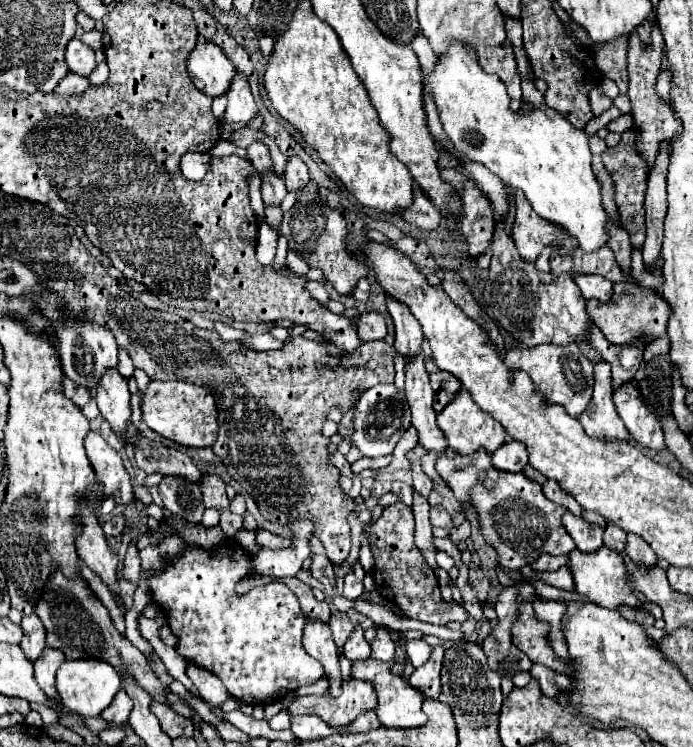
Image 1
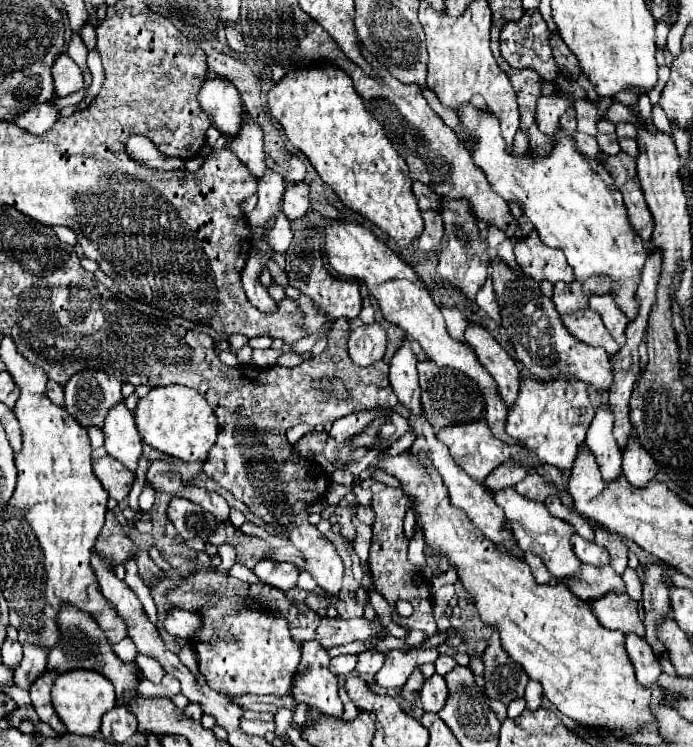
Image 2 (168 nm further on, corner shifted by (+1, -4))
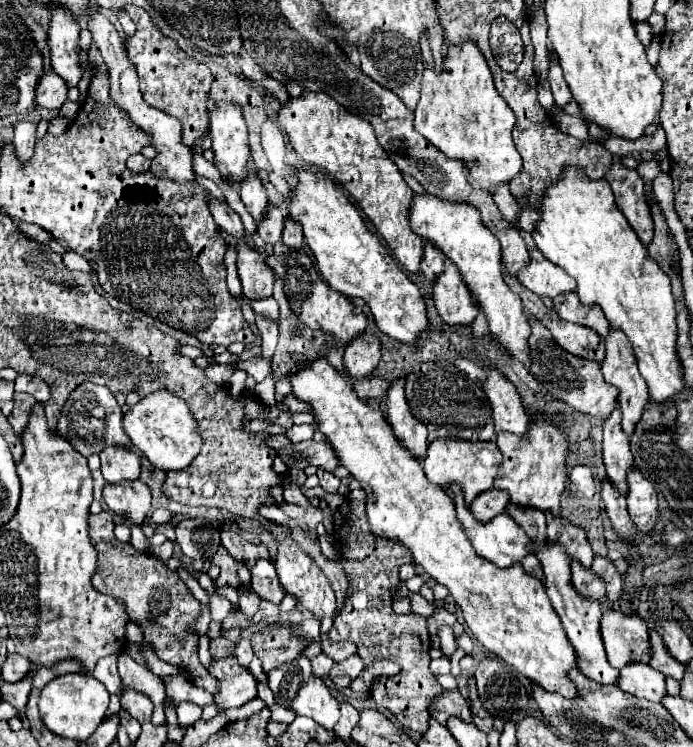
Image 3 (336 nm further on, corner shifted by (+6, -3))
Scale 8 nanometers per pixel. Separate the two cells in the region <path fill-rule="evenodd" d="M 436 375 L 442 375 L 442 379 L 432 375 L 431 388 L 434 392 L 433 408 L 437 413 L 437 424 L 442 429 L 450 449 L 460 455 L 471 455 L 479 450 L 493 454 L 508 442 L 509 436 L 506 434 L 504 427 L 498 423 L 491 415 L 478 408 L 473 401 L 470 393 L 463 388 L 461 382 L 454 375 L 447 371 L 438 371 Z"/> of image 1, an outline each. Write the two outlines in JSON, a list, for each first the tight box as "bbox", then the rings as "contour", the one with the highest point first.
[{"bbox":[431,371,463,414],"contour":[[[438,371],[436,375],[442,375],[442,379],[440,379],[440,377],[436,379],[436,377],[432,375],[431,382],[431,388],[435,395],[433,398],[433,408],[435,413],[438,414],[445,409],[445,405],[448,405],[449,402],[456,397],[457,393],[463,388],[463,385],[461,385],[461,382],[457,377],[447,373],[447,371],[442,371],[442,373]]]},{"bbox":[437,388,509,455],"contour":[[[464,388],[448,405],[445,405],[445,409],[441,413],[437,414],[437,424],[446,436],[450,449],[460,455],[471,455],[479,450],[493,454],[509,440],[504,427],[491,415],[478,408],[470,393]]]}]

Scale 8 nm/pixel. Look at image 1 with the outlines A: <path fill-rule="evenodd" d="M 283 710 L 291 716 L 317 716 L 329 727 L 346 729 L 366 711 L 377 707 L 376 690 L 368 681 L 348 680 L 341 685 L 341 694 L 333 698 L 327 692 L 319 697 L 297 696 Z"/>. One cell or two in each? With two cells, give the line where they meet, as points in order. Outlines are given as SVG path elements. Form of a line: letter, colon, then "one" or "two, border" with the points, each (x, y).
A: one

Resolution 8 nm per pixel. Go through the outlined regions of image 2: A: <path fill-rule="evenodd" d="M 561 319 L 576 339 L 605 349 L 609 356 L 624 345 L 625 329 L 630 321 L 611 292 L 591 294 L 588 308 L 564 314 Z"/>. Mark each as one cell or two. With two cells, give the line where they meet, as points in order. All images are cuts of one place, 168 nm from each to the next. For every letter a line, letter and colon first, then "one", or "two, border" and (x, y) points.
A: two, border (588, 308), (590, 307), (599, 316), (603, 325), (620, 345)

